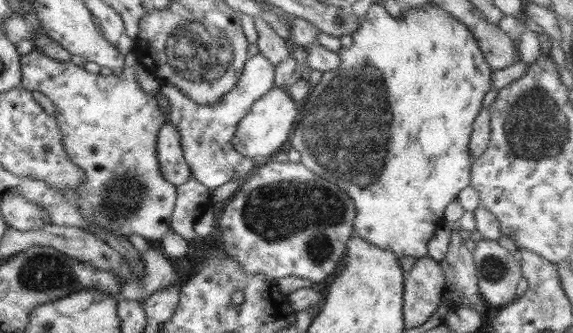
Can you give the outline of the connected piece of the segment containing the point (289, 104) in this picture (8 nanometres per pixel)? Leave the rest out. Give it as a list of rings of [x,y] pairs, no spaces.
[[[272,87],[266,95],[256,101],[251,111],[239,123],[239,129],[235,131],[235,137],[233,137],[233,148],[241,155],[254,159],[257,165],[263,164],[273,158],[278,151],[287,147],[300,110],[301,107],[297,107],[288,95],[287,87]]]

